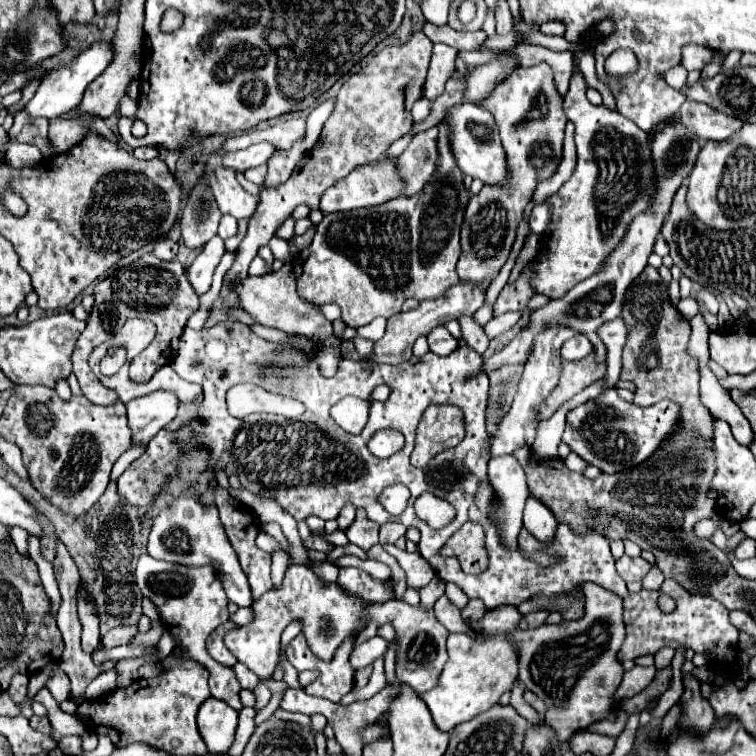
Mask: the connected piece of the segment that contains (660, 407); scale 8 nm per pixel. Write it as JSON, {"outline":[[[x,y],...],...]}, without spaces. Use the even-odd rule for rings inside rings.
{"outline":[[[608,389],[586,405],[572,409],[566,417],[566,431],[562,441],[588,465],[598,467],[602,473],[620,473],[644,463],[680,423],[680,405],[660,401],[652,407],[638,407],[618,397],[616,389]]]}

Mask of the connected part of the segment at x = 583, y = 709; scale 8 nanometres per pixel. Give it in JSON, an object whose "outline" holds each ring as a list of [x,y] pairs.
{"outline":[[[586,583],[582,591],[586,597],[586,613],[580,621],[542,625],[516,633],[516,647],[520,647],[520,681],[548,705],[546,723],[556,731],[560,741],[568,741],[572,731],[576,733],[610,715],[614,709],[614,693],[624,675],[616,659],[626,635],[622,599],[594,583]]]}

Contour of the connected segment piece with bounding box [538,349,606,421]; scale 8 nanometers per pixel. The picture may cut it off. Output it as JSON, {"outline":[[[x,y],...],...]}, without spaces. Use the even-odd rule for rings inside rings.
{"outline":[[[595,349],[581,360],[564,361],[562,359],[562,375],[556,385],[556,389],[540,403],[538,407],[538,419],[548,419],[564,401],[580,393],[584,387],[592,385],[595,381],[605,376],[606,360],[598,363],[595,359]]]}

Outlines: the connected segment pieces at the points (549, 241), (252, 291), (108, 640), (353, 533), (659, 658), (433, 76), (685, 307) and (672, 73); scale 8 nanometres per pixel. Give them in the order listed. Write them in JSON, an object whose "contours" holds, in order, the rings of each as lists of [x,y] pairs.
{"contours":[[[[574,55],[570,91],[564,97],[564,113],[576,125],[578,163],[572,177],[556,191],[556,195],[550,195],[546,199],[546,203],[550,205],[550,223],[544,231],[540,255],[538,261],[534,261],[534,269],[530,275],[532,291],[542,293],[550,299],[563,297],[576,283],[594,275],[602,267],[606,255],[620,243],[630,221],[648,207],[650,197],[654,193],[654,167],[650,159],[648,133],[640,131],[640,127],[636,127],[636,123],[632,123],[624,115],[608,111],[604,105],[596,107],[588,103],[586,89],[586,81],[578,69],[578,59]]],[[[284,265],[282,269],[262,275],[262,277],[246,277],[242,283],[236,283],[234,289],[240,297],[242,309],[246,313],[250,313],[264,327],[274,327],[274,329],[280,329],[290,335],[302,335],[316,345],[320,345],[324,339],[334,335],[332,321],[328,321],[314,303],[310,303],[298,295],[296,275],[292,271],[292,265]]],[[[138,623],[132,625],[132,627],[114,627],[110,629],[104,637],[102,637],[102,643],[110,649],[110,647],[118,647],[118,645],[126,645],[130,643],[138,633]]],[[[358,509],[354,523],[346,529],[346,537],[354,545],[358,545],[362,549],[370,549],[372,545],[378,543],[378,523],[372,523],[366,517],[366,511]]],[[[664,647],[664,649],[660,649],[654,657],[656,657],[656,669],[666,669],[666,667],[670,667],[670,663],[672,663],[672,659],[674,659],[674,649],[670,649],[670,647]]],[[[444,43],[434,45],[430,69],[428,69],[428,79],[426,79],[426,85],[424,85],[424,97],[426,99],[432,101],[444,91],[444,85],[446,85],[448,77],[456,71],[454,69],[454,59],[456,59],[456,49],[454,47],[448,47]]],[[[686,297],[686,299],[680,299],[676,309],[686,317],[686,319],[692,319],[694,315],[698,315],[698,305],[696,305],[696,299],[694,297]]],[[[676,65],[676,67],[672,67],[672,69],[668,69],[664,73],[664,81],[670,83],[670,87],[674,87],[674,89],[680,91],[686,85],[686,75],[688,75],[688,71],[682,69],[680,65]]]]}

